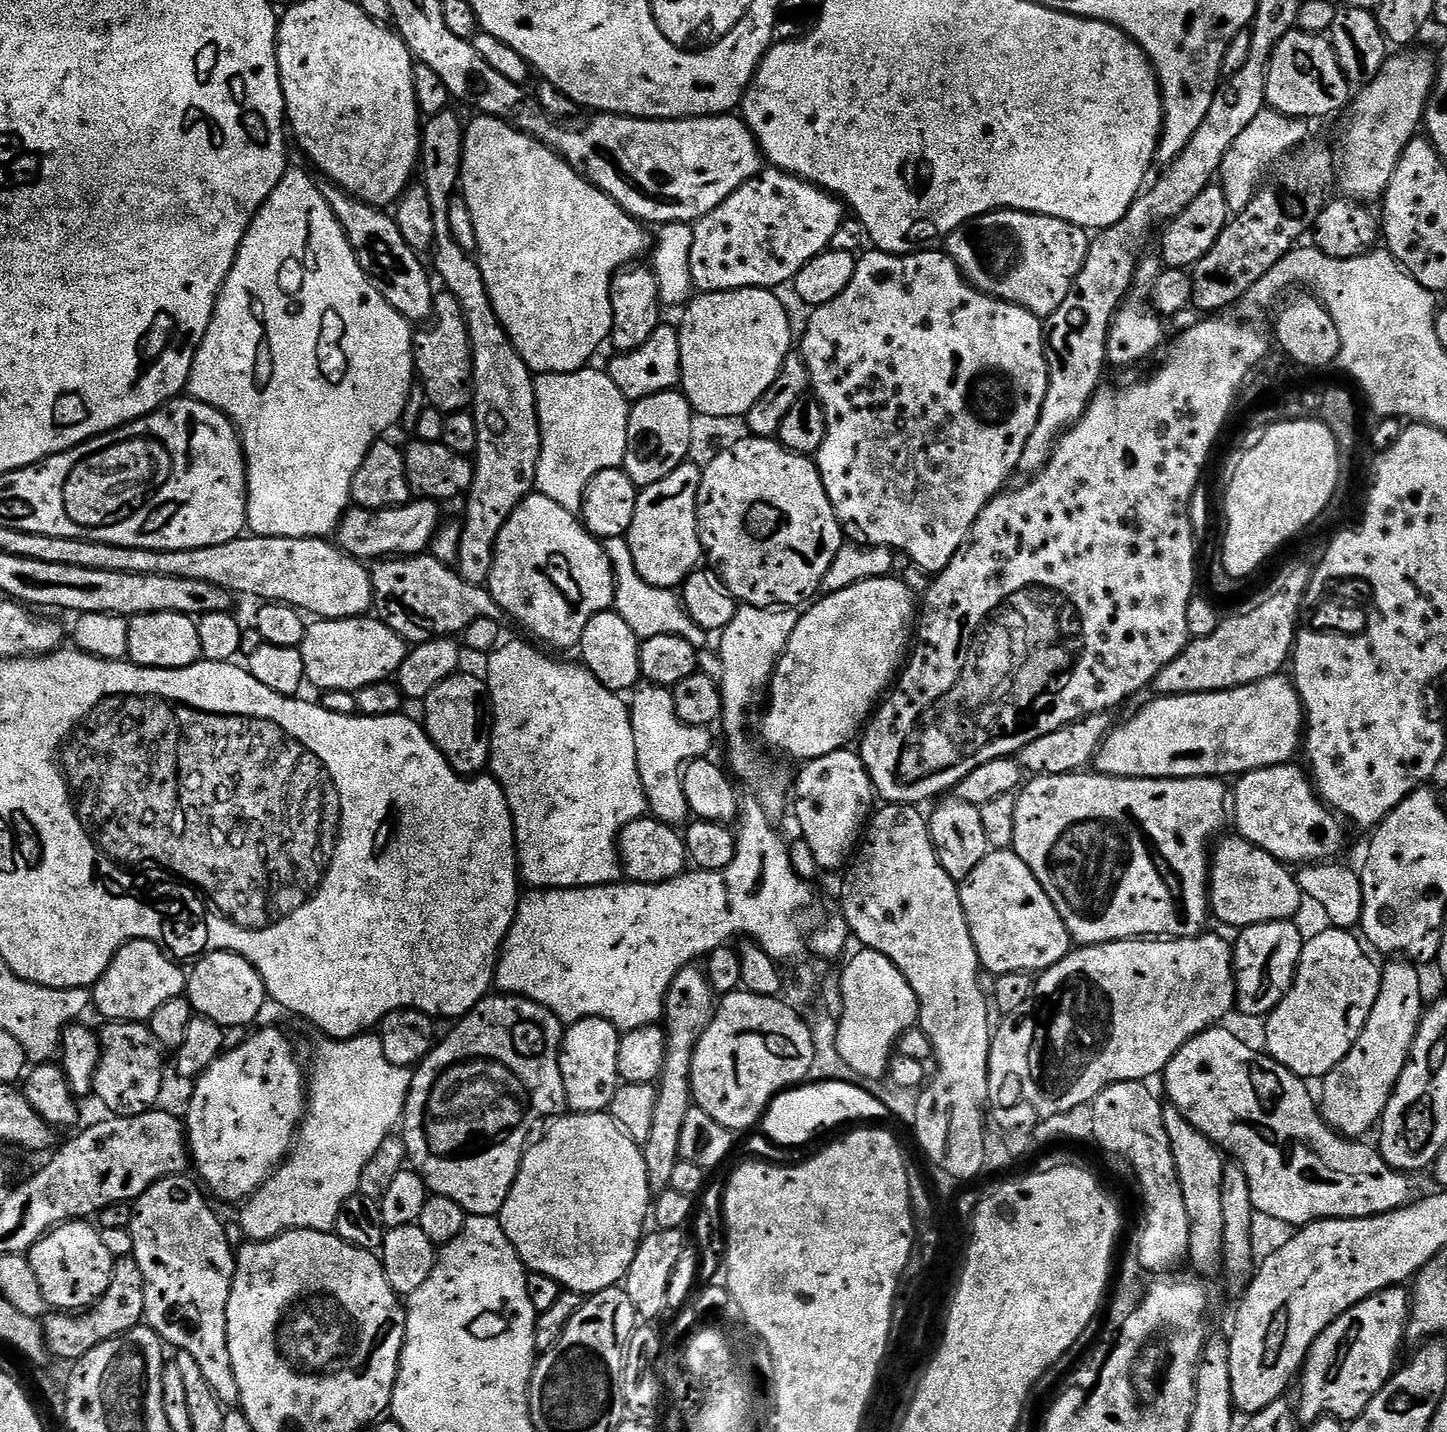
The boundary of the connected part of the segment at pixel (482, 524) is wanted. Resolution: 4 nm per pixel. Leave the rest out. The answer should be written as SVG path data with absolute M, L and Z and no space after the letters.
M445 110L445 111L439 112L437 116L427 117L427 119L425 119L423 121L422 131L420 133L420 159L418 161L418 172L419 172L419 175L421 175L421 174L424 175L424 177L422 177L422 183L423 183L424 189L426 190L426 194L430 198L430 207L433 208L433 210L434 210L434 234L436 235L436 242L435 242L435 245L434 245L434 251L431 253L431 256L433 255L432 260L433 260L434 263L436 263L436 272L437 273L435 272L435 275L438 277L438 280L439 280L438 275L440 275L440 280L441 280L442 283L444 283L444 284L441 284L443 291L449 292L450 294L454 294L454 298L458 302L458 306L460 307L460 309L462 310L462 314L464 315L464 321L466 322L466 326L468 327L468 342L472 346L472 402L471 402L471 405L470 405L470 411L471 411L472 417L474 417L475 420L478 422L478 446L476 447L476 451L474 453L474 467L475 467L475 470L476 470L476 478L475 478L475 480L473 480L472 485L470 486L470 490L468 491L467 497L463 501L463 504L465 503L464 504L464 520L462 519L462 523L460 524L460 541L458 542L458 554L456 555L456 562L455 562L455 565L454 565L454 570L466 582L470 582L471 584L478 584L478 585L484 586L484 585L487 585L488 579L490 578L490 566L494 566L494 550L496 549L496 539L498 538L498 534L502 534L502 526L506 526L506 522L510 518L510 514L514 514L514 510L516 509L516 507L519 506L520 503L525 498L527 498L530 495L533 495L534 489L536 487L536 475L538 474L538 462L540 461L540 447L542 446L542 438L540 437L540 419L538 418L538 410L536 409L536 382L535 382L535 379L534 379L534 373L532 373L532 371L528 369L528 367L526 366L526 362L522 362L522 358L518 354L518 350L514 350L514 346L510 342L510 338L506 334L506 330L502 326L502 322L498 322L498 314L494 314L494 306L490 302L490 294L486 290L486 282L482 278L482 270L480 269L477 257L475 255L472 255L472 254L465 252L465 250L462 246L458 246L458 242L456 241L456 239L454 238L454 234L450 230L450 218L448 217L448 207L450 206L450 202L454 199L454 193L455 192L452 192L452 191L454 191L455 188L456 188L456 191L457 191L458 185L461 183L461 180L462 180L462 169L464 167L464 134L465 134L465 131L466 131L465 125L463 123L460 125L459 118L456 117L454 113L452 113L452 110Z

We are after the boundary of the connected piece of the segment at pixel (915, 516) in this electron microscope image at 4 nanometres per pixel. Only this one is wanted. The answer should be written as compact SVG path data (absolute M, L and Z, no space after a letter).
M868 250L863 253L856 261L856 269L854 270L854 278L850 278L850 286L846 286L846 290L842 290L842 294L838 294L838 298L834 298L830 302L819 305L815 309L816 312L808 320L808 329L804 332L804 341L799 341L798 354L806 362L806 370L808 371L808 383L811 391L814 393L816 401L824 408L826 414L826 438L822 442L822 446L814 454L816 467L820 470L822 478L822 486L826 486L826 494L830 498L830 502L834 506L836 516L841 525L848 526L853 524L858 531L861 532L863 539L869 545L878 548L890 548L893 553L909 556L911 563L915 567L920 568L929 574L941 572L951 560L959 548L963 548L968 543L972 535L972 527L978 518L978 514L982 514L984 507L991 502L995 496L999 496L1005 491L1007 482L1011 476L1014 476L1018 462L1022 458L1022 450L1026 446L1026 438L1030 438L1030 434L1034 430L1034 422L1038 422L1038 414L1042 410L1042 402L1046 398L1046 386L1048 385L1048 367L1046 366L1046 358L1044 357L1044 324L1041 317L1035 316L1030 310L1026 310L1017 304L1011 304L1005 300L996 300L992 296L988 296L985 292L980 292L977 288L973 288L971 284L965 280L964 276L958 270L958 266L948 256L947 251L932 252L936 250L925 250L923 252L913 252L906 256L894 256L879 250Z

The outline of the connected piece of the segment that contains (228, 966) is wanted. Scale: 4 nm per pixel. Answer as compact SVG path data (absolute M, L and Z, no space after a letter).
M210 952L199 957L191 968L186 976L186 999L195 1015L210 1018L225 1030L244 1028L259 1018L266 1001L264 983L246 958L233 952Z

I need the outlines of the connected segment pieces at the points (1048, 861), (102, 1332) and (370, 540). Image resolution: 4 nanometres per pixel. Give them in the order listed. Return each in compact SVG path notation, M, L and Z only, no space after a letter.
M1081 770L1079 772L1072 772L1069 776L1045 776L1040 774L1029 780L1032 781L1030 781L1029 784L1027 781L1027 783L1019 789L1016 798L1016 809L1014 810L1014 838L1012 839L1011 851L1016 852L1018 858L1022 858L1022 862L1026 862L1026 866L1030 866L1030 870L1034 874L1034 878L1038 878L1042 890L1046 890L1050 902L1054 902L1054 910L1058 910L1058 914L1062 914L1062 922L1066 922L1066 930L1070 933L1073 941L1075 941L1077 945L1109 944L1115 940L1134 940L1137 938L1183 938L1185 936L1199 936L1205 931L1204 923L1210 920L1210 901L1208 898L1210 849L1213 847L1217 837L1221 835L1219 832L1223 830L1224 823L1226 823L1227 820L1229 823L1230 820L1230 788L1229 785L1228 788L1224 785L1227 783L1225 783L1223 779L1215 776L1191 776L1190 778L1182 778L1181 780L1131 780L1130 778L1122 778L1121 776L1102 776L1093 774L1088 770Z
M124 1262L112 1273L112 1281L102 1294L102 1298L91 1308L81 1311L79 1314L69 1314L63 1310L53 1311L45 1315L42 1320L45 1346L48 1352L57 1360L75 1362L81 1360L94 1346L102 1346L115 1336L121 1336L132 1328L141 1327L144 1320L144 1284L140 1280L140 1271L135 1263Z
M423 498L413 499L400 508L383 508L381 512L353 507L340 519L340 526L334 536L341 551L361 562L376 562L381 558L407 558L423 553L431 545L442 520L440 508L437 501Z

